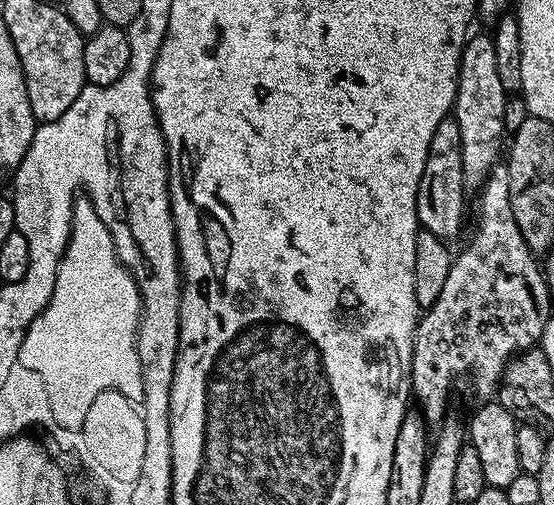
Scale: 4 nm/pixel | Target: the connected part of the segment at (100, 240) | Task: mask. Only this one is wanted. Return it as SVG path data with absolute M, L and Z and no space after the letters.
M90 206L86 212L86 236L71 235L62 261L58 263L52 298L46 309L28 326L18 351L24 366L40 374L41 391L48 398L45 411L53 419L59 422L80 422L82 415L88 414L86 404L92 406L92 398L98 388L122 388L122 392L129 396L138 396L138 392L144 392L138 353L138 319L141 316L142 295L138 293L134 275L120 262L114 249L114 235L98 217L97 207Z

